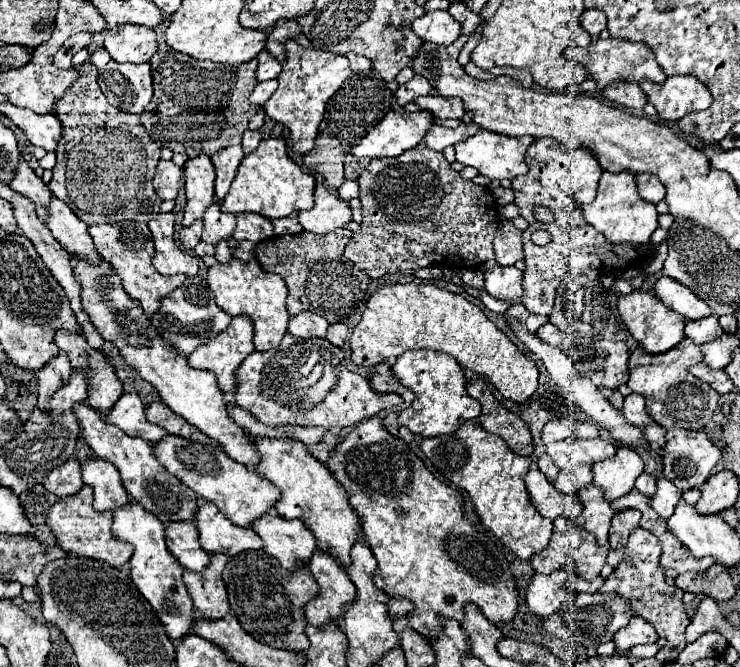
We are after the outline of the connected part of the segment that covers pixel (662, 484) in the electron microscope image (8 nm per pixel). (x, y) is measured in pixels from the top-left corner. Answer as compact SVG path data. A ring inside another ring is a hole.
M662 474L658 476L658 482L656 482L656 492L654 496L650 498L650 504L652 508L660 514L660 518L668 520L676 508L676 502L682 498L682 492L672 484L668 482Z

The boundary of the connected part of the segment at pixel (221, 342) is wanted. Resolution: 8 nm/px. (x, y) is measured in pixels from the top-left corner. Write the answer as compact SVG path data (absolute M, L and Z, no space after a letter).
M234 316L232 322L228 324L228 328L224 332L220 332L220 336L214 336L212 340L208 340L206 344L202 344L200 348L196 348L196 352L192 352L186 360L192 368L200 368L200 370L210 370L216 374L218 386L224 394L234 392L236 390L236 380L234 380L234 372L236 368L242 364L242 360L254 350L254 328L252 328L252 320L248 320L248 316Z

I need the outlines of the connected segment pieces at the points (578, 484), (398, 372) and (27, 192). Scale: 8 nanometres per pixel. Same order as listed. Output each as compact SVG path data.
M582 464L576 468L562 468L554 484L564 494L580 492L580 488L592 484L592 468L588 464Z
M408 350L396 360L396 364L392 366L392 374L402 386L414 392L414 402L398 414L398 422L410 432L416 432L426 438L452 434L460 426L462 418L472 420L480 416L478 400L466 394L466 376L460 364L444 352Z
M20 158L18 162L18 170L16 176L10 184L10 188L22 196L26 196L28 200L32 200L36 204L36 212L40 220L48 218L48 204L52 198L52 192L46 188L46 184L28 168L28 164L24 162L24 158Z

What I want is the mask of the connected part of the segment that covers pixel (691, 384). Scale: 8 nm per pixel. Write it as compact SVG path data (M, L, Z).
M684 338L678 346L664 354L648 354L644 348L636 348L630 356L630 380L628 386L632 392L646 398L648 414L664 428L680 426L688 430L704 430L704 424L712 418L718 394L704 382L696 380L690 372L690 364L702 362L702 350L690 338Z

